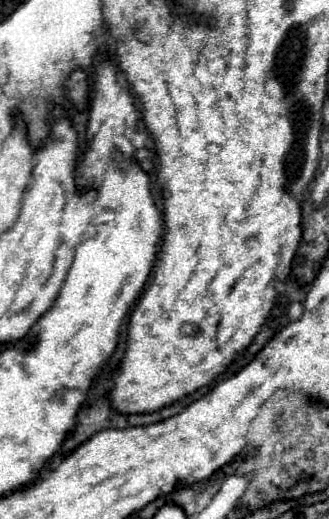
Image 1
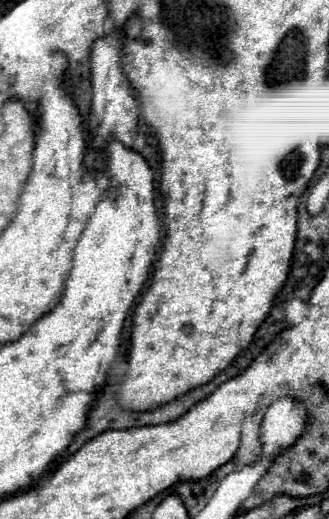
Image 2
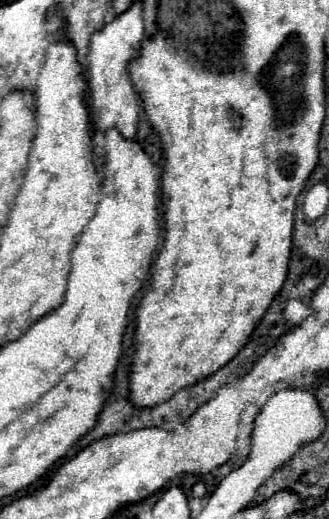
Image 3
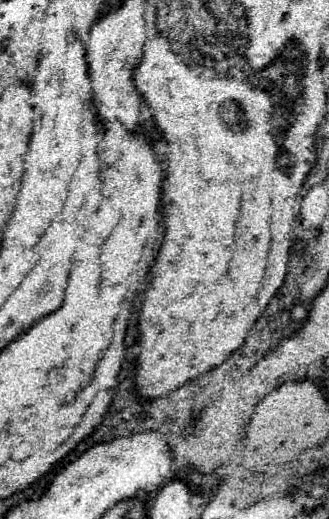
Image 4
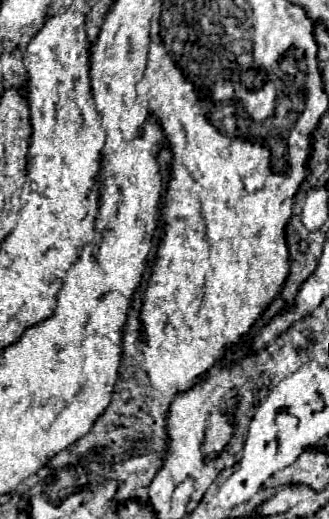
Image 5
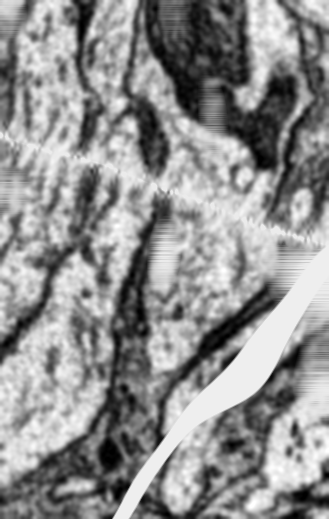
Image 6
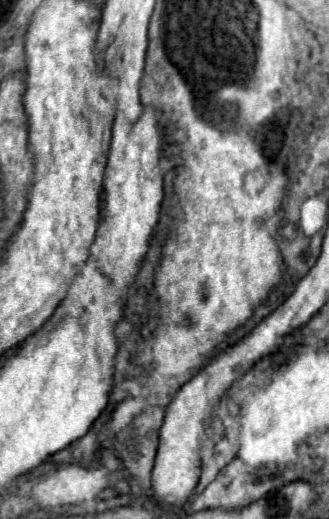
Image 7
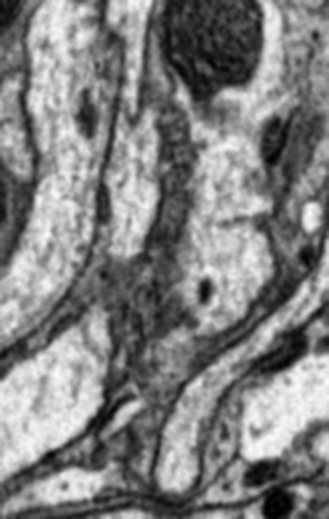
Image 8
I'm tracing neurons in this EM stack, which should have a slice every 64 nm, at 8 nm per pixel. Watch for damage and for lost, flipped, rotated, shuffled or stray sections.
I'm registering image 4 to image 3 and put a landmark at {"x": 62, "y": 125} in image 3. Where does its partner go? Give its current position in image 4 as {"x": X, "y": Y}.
{"x": 62, "y": 125}

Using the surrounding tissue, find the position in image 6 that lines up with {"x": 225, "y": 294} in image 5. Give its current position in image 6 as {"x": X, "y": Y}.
{"x": 217, "y": 285}

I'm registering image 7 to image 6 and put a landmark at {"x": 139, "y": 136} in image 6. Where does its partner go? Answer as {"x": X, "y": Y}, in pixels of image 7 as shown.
{"x": 153, "y": 145}

